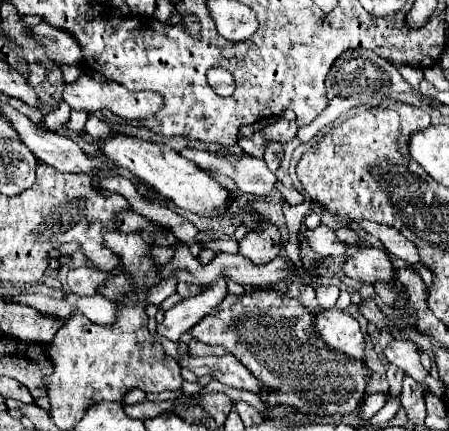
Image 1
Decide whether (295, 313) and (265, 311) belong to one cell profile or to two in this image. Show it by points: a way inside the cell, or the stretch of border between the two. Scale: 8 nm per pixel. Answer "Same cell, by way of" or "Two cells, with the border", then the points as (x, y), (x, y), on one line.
Same cell, by way of (280, 311)

